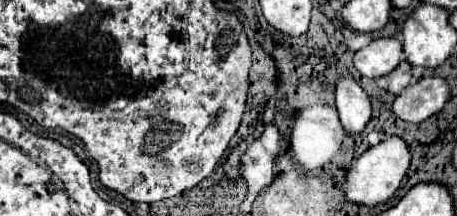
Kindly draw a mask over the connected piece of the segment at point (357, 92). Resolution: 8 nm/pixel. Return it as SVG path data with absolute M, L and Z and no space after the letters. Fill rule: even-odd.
M353 79L337 83L337 111L341 125L349 137L359 135L371 119L371 103L367 93Z

